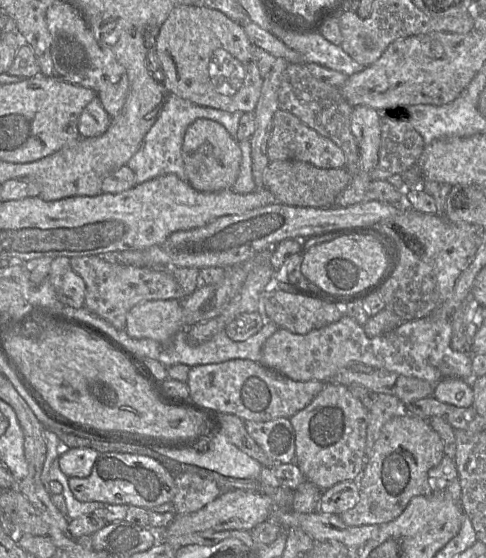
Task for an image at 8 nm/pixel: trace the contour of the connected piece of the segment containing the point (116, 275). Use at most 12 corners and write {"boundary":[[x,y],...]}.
{"boundary":[[70,258],[86,284],[84,307],[126,330],[126,315],[149,300],[181,300],[167,273]]}

